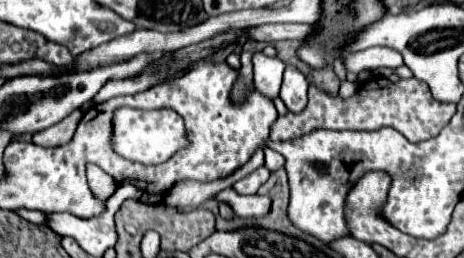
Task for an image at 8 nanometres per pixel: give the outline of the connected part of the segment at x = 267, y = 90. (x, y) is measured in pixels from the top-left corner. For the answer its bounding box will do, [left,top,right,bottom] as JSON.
[253,51,285,99]

